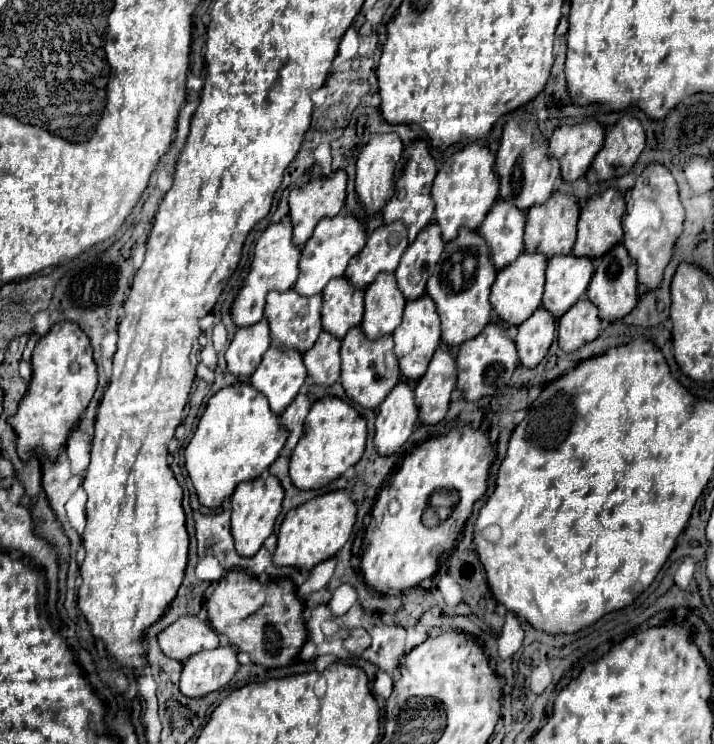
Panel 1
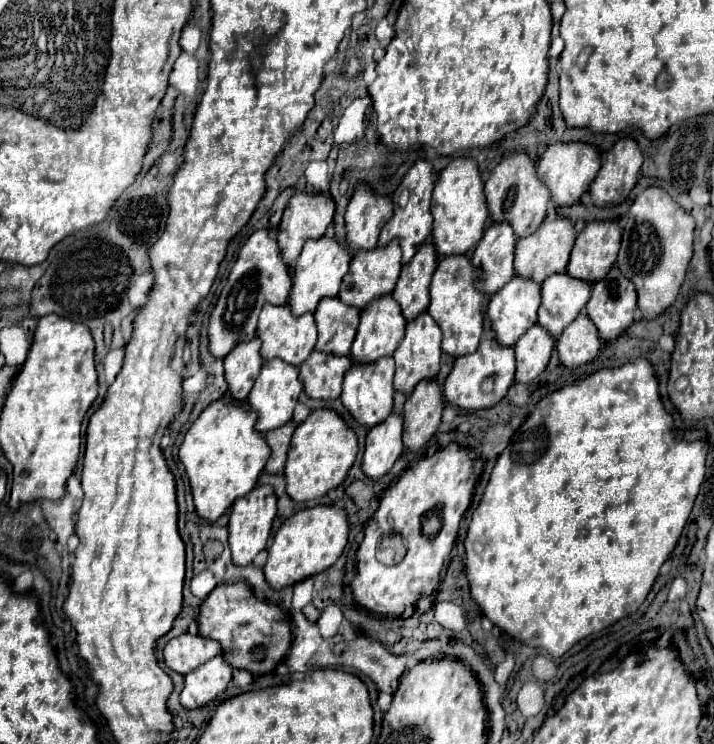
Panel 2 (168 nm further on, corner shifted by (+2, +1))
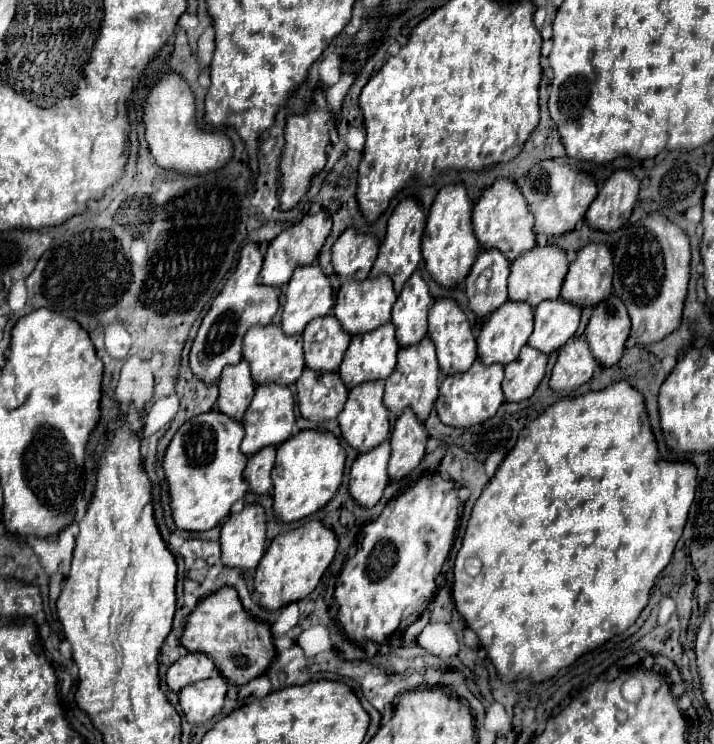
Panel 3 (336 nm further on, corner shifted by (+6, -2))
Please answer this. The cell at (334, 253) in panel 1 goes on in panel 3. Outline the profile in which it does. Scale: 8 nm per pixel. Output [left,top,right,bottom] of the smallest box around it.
[282,262,334,336]

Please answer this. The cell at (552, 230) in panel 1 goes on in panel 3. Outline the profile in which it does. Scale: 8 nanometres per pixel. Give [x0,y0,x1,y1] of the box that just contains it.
[508,244,568,308]

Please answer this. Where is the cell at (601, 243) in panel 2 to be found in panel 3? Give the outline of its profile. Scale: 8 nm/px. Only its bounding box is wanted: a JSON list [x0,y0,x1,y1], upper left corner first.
[562,244,612,308]

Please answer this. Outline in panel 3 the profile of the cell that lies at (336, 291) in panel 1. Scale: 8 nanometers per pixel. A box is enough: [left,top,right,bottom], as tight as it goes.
[302,314,350,372]

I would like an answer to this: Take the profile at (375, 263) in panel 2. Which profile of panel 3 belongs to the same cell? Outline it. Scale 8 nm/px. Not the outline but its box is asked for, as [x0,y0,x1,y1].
[332,276,396,336]

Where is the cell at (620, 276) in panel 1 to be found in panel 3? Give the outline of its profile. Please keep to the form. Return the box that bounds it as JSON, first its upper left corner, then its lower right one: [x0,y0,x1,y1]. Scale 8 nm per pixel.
[584,296,630,366]

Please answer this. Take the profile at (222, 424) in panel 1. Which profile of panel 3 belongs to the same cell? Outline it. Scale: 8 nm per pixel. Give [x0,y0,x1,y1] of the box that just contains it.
[164,410,248,532]

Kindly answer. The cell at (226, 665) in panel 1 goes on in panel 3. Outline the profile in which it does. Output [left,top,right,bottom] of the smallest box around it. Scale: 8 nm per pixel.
[180,676,228,726]

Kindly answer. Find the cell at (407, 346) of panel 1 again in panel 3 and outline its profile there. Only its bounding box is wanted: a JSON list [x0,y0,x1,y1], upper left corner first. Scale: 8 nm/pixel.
[384,338,440,424]

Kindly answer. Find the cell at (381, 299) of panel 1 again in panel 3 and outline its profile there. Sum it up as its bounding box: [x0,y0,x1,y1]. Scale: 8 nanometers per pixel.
[338,324,398,390]

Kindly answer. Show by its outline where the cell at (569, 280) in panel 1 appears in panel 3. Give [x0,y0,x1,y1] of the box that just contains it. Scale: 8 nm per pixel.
[528,300,578,354]

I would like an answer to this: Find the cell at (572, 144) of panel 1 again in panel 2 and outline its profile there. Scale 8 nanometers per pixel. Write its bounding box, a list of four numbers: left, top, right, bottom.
[538,143,600,205]

